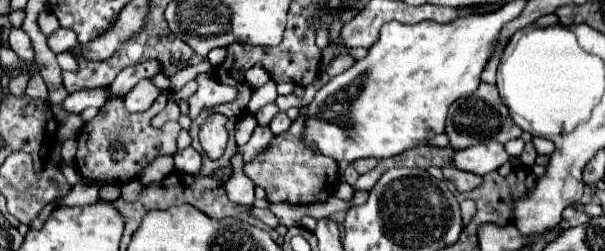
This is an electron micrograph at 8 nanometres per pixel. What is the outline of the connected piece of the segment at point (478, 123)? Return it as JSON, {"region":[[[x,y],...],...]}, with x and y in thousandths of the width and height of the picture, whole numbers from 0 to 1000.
{"region":[[[795,331],[785,371],[775,371],[772,386],[762,386],[759,402],[752,402],[752,418],[745,418],[742,458],[739,458],[736,530],[745,554],[745,586],[752,586],[752,594],[772,594],[779,578],[805,570],[805,562],[838,570],[845,554],[861,546],[864,522],[848,490],[848,474],[841,466],[838,426],[825,402],[821,347]]]}

